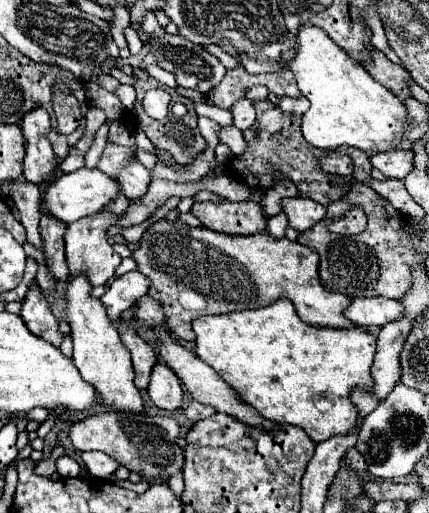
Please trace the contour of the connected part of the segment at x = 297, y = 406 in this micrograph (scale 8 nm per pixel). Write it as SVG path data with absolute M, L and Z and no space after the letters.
M279 298L277 302L273 302L271 306L267 308L257 308L257 310L249 310L249 312L231 312L231 314L217 314L217 316L199 316L197 320L193 320L193 332L197 334L195 338L195 354L197 358L201 358L203 362L207 362L235 392L237 396L253 406L263 418L271 420L271 422L277 422L277 424L295 424L295 426L301 426L309 438L313 442L323 442L331 436L337 436L337 434L345 434L349 432L355 422L357 422L357 408L349 402L349 392L351 392L351 386L369 386L371 382L371 376L369 376L369 368L373 364L373 356L375 356L375 336L365 332L361 326L359 328L353 328L353 330L333 330L333 328L313 328L313 326L307 326L305 322L301 322L301 318L297 316L295 312L295 306L287 300L287 298Z

